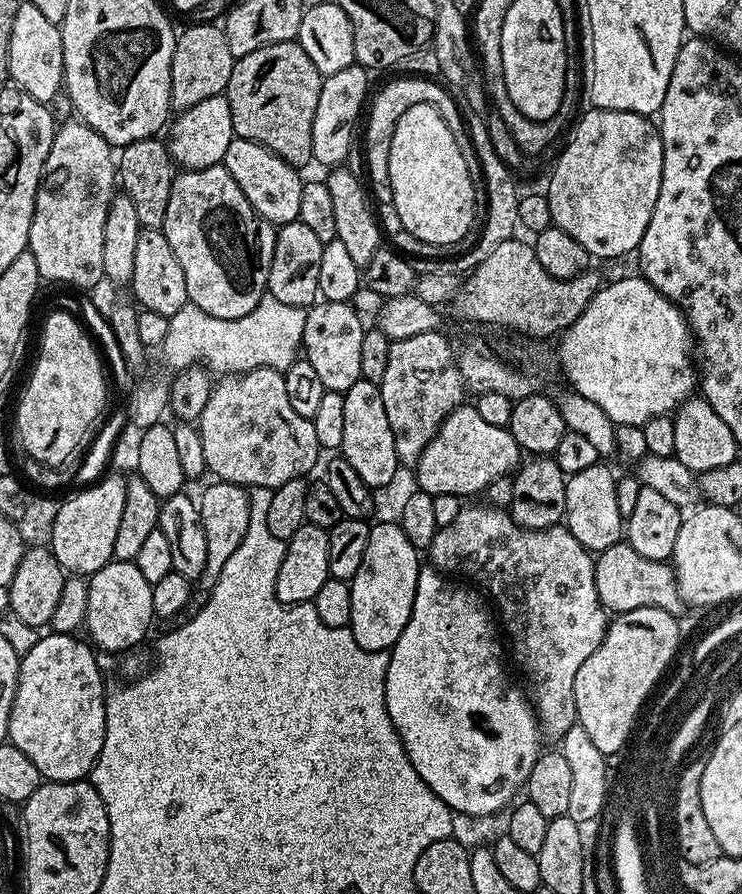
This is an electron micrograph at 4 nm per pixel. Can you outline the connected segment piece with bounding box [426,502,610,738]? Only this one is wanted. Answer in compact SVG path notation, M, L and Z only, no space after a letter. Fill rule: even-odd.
M481 502L481 504L472 504L469 506L469 508L468 505L461 507L460 513L456 518L454 518L454 522L450 522L450 526L446 526L445 528L437 528L436 533L434 534L434 538L432 539L432 545L426 550L426 556L427 559L428 556L430 559L432 559L429 560L431 567L440 569L441 573L449 574L448 572L453 572L453 574L456 576L473 576L474 579L480 580L481 586L484 587L486 591L488 591L489 597L487 596L487 599L491 601L491 603L494 605L494 608L494 603L496 603L497 609L495 608L495 611L498 613L498 616L498 611L500 611L500 616L502 619L504 619L504 628L506 631L508 631L509 638L512 639L512 652L514 655L516 655L516 660L518 663L520 663L521 670L524 671L526 675L528 675L528 680L530 683L532 683L532 692L530 688L530 699L532 701L533 708L536 710L536 719L539 720L541 729L552 730L552 738L559 738L564 736L566 734L566 730L562 730L562 728L564 728L564 726L571 726L572 724L577 723L576 703L574 702L574 674L578 674L578 670L582 666L582 662L586 662L586 658L590 658L590 654L594 654L594 650L598 650L598 646L604 637L604 631L608 628L610 623L609 613L606 611L604 605L601 604L600 599L598 598L598 590L596 589L596 583L594 582L594 570L596 569L596 561L594 559L593 553L584 548L582 546L582 542L578 542L578 538L574 538L574 534L570 534L570 530L567 528L567 526L557 526L555 528L523 528L522 526L518 526L515 522L513 522L511 515L509 515L505 509L493 508L487 503Z

